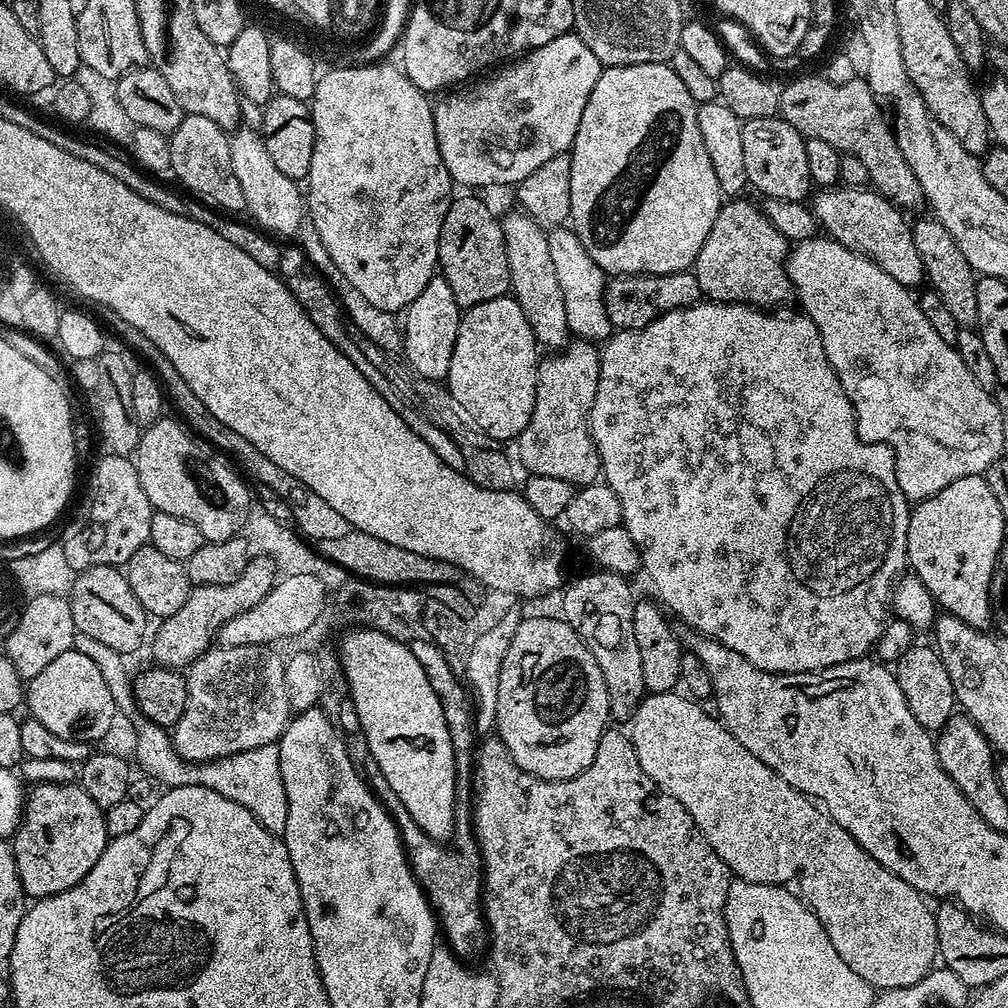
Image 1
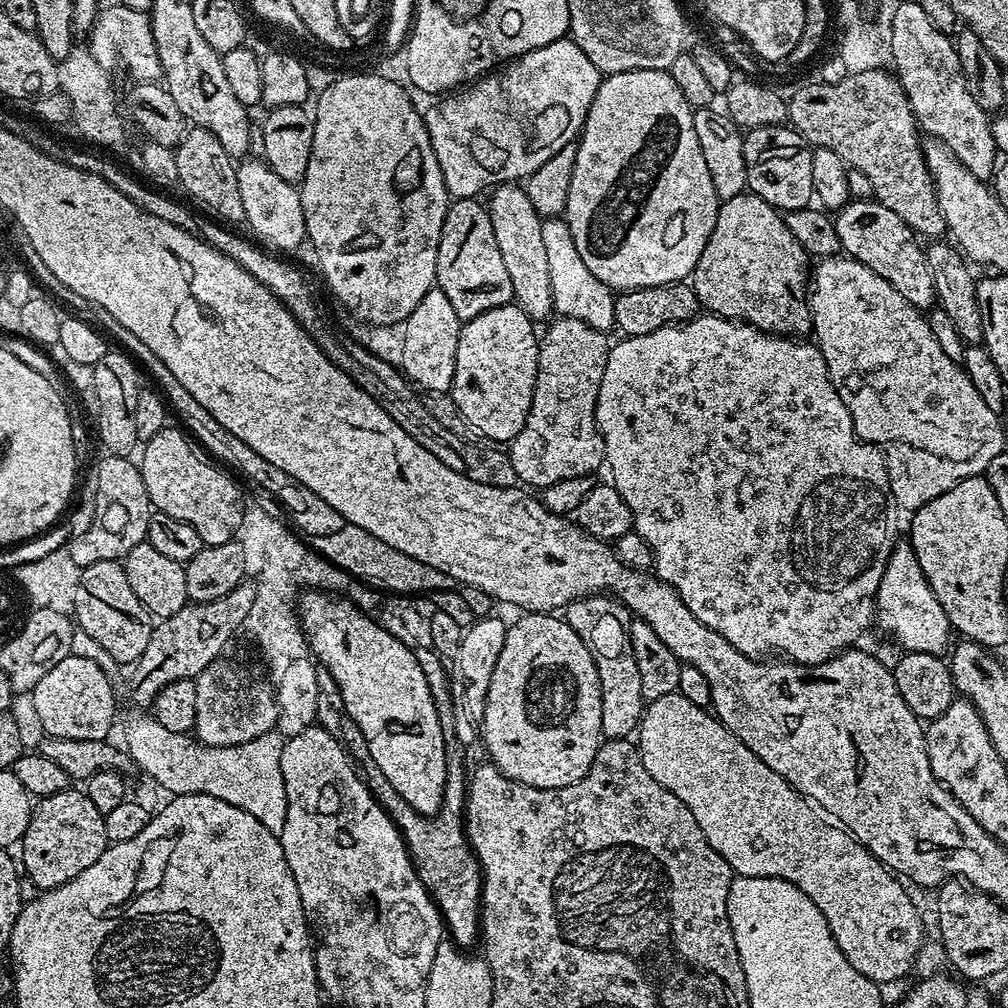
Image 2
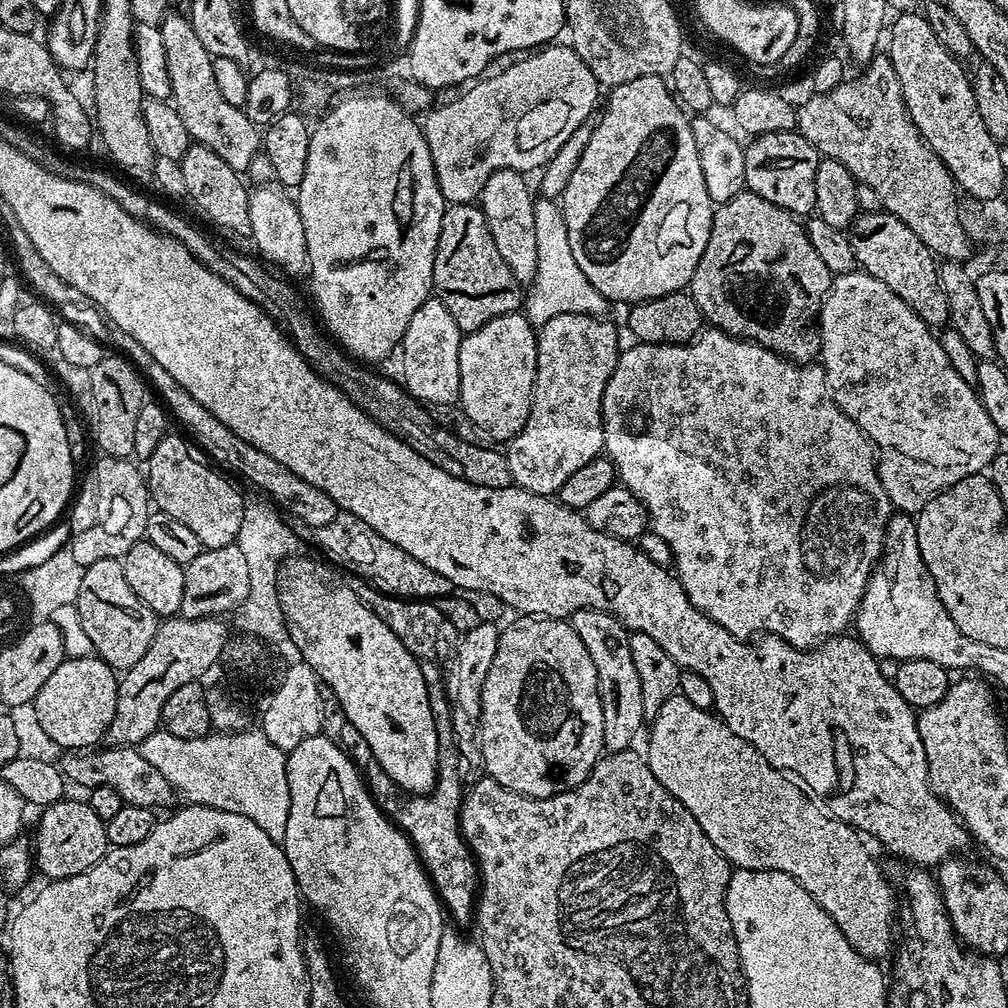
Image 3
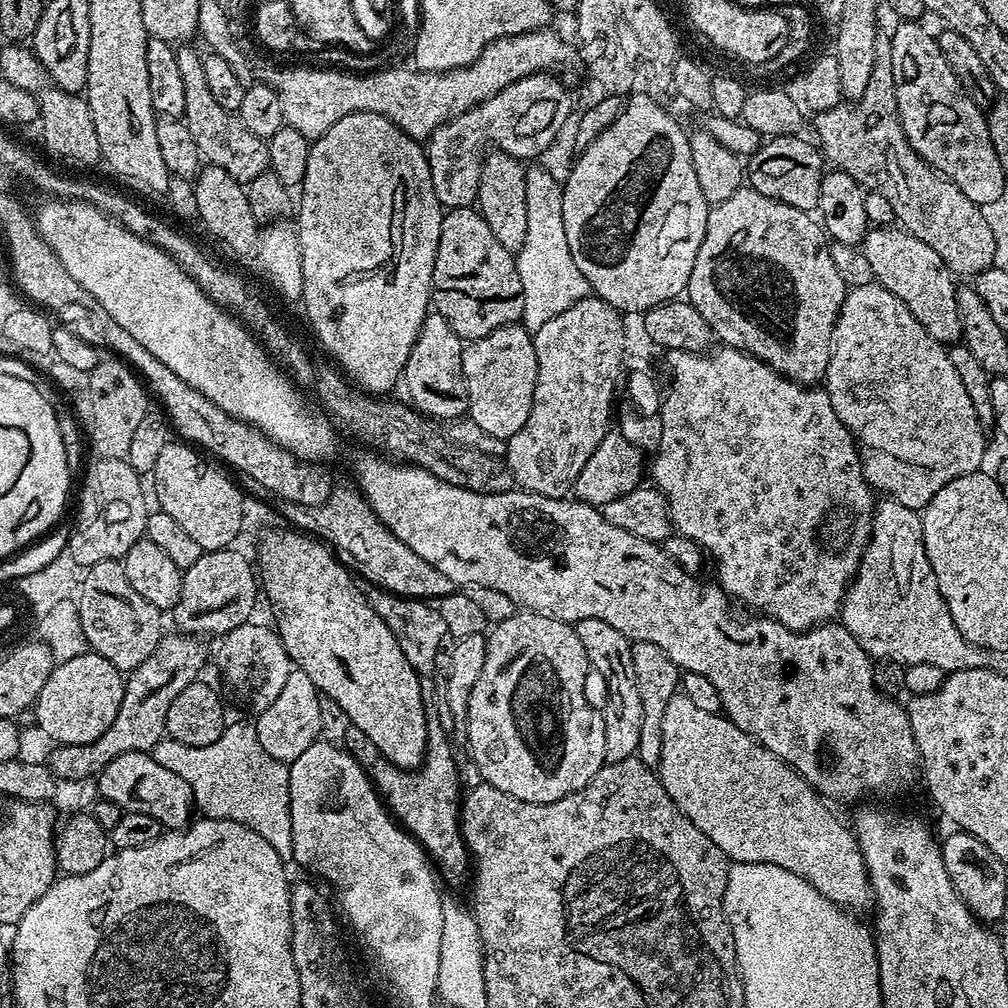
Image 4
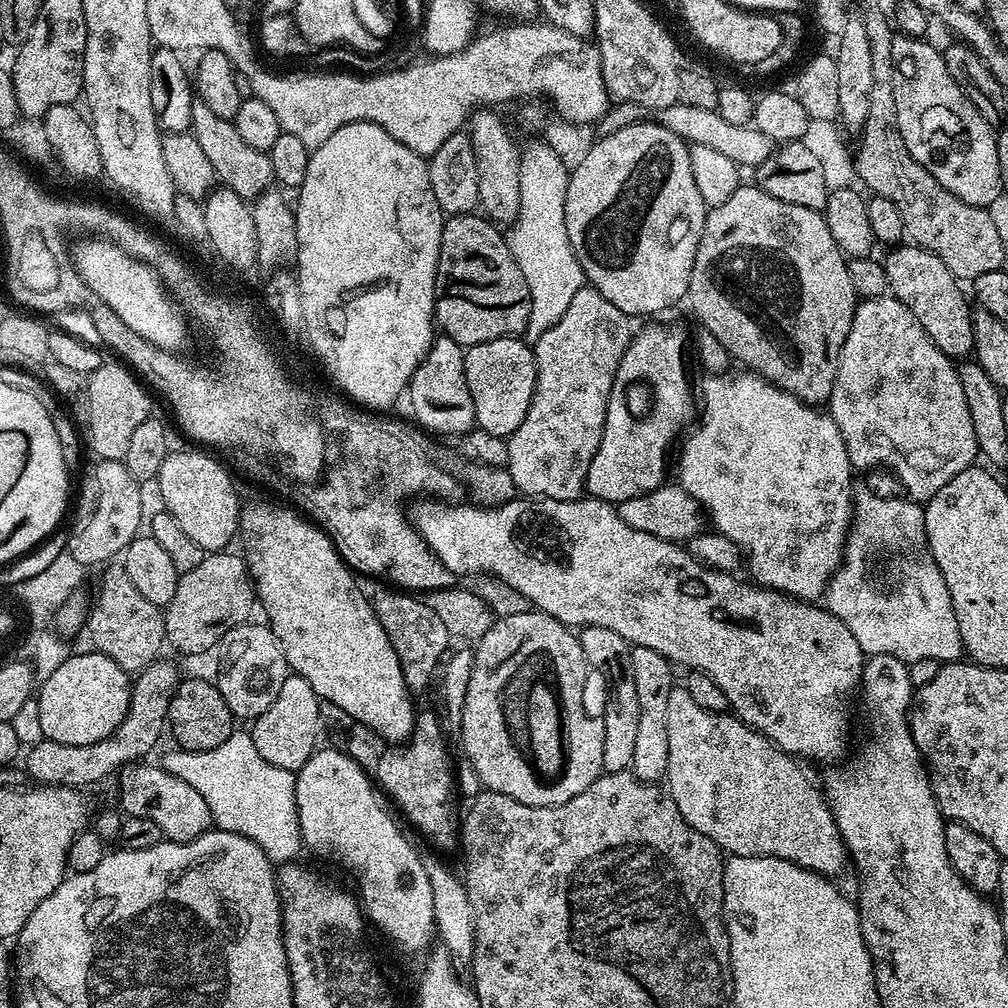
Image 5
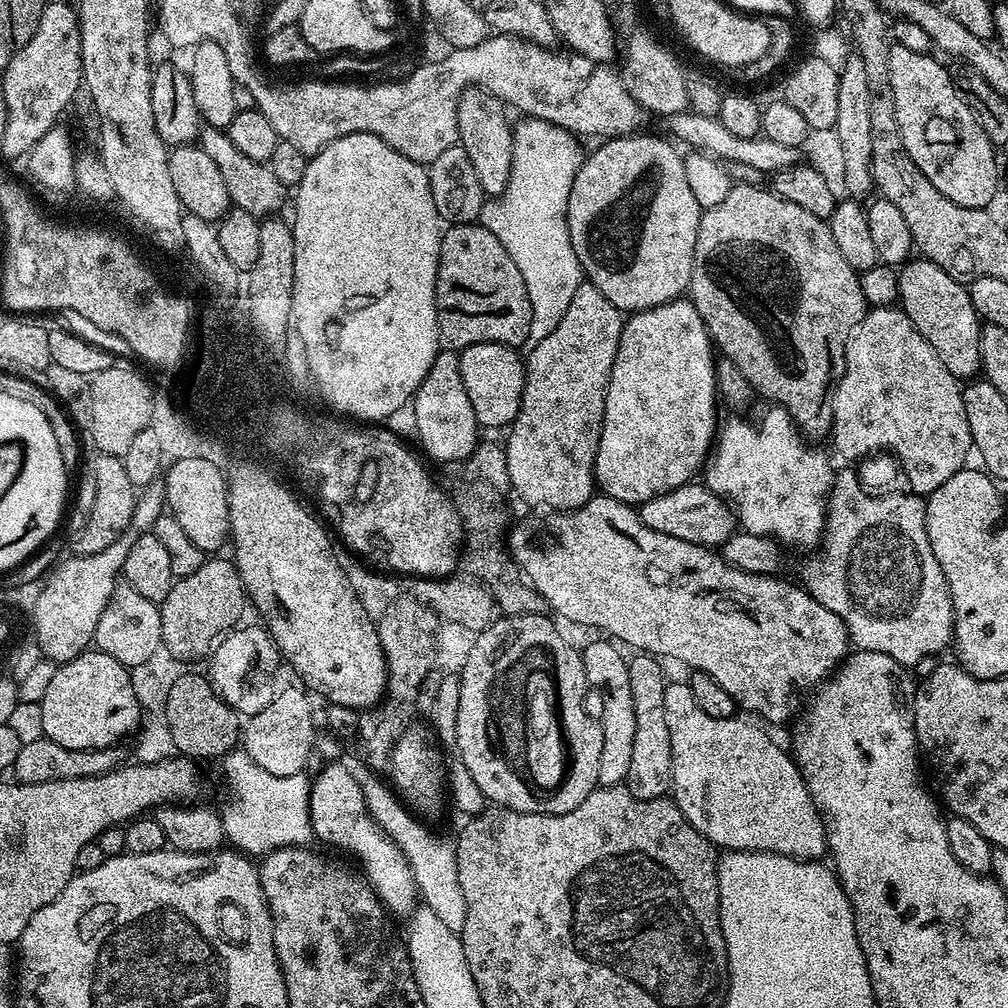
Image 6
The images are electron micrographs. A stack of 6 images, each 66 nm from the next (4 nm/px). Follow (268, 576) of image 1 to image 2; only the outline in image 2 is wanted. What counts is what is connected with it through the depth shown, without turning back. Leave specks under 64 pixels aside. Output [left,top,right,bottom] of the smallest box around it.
[132,582,256,705]

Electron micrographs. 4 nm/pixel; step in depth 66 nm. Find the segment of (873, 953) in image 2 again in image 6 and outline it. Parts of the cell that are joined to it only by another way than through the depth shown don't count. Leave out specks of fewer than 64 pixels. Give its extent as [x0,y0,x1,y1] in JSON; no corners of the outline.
[666,682,828,860]

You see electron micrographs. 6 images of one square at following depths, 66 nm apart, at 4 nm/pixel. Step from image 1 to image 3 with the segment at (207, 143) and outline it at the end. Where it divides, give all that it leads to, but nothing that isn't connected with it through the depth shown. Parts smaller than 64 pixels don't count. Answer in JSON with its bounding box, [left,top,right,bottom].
[180,142,252,241]

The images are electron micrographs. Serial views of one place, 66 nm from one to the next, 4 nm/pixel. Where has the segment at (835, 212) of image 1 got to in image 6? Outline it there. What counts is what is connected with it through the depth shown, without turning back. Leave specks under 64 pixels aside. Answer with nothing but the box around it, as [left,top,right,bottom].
[899,258,982,378]

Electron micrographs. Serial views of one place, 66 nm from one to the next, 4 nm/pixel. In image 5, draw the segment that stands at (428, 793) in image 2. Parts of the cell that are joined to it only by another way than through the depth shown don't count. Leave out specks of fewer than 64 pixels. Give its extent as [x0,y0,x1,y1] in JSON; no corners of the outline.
[239,504,417,746]

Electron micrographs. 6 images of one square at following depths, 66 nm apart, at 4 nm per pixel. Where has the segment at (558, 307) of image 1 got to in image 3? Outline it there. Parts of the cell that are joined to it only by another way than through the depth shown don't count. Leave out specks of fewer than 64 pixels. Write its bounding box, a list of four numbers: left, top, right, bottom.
[478,168,538,286]

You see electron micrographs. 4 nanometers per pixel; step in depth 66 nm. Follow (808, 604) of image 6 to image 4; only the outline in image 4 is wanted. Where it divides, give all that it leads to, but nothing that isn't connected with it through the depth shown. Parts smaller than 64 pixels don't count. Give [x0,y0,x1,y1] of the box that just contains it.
[356,451,918,801]

